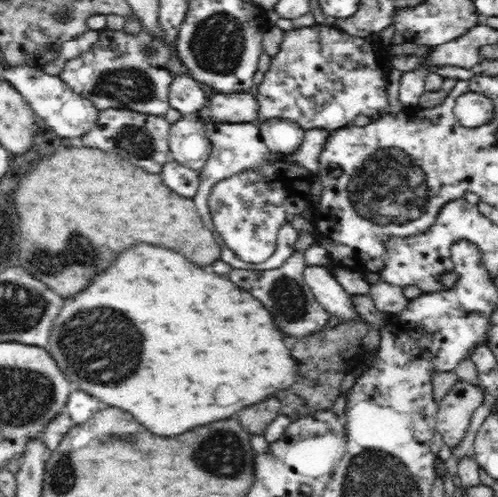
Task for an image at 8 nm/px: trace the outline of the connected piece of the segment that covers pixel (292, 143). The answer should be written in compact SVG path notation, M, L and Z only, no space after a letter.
M270 120L258 124L269 149L284 156L296 152L305 137L305 129L289 120Z

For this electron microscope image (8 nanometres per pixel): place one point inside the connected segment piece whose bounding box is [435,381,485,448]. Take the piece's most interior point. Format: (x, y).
(455, 410)

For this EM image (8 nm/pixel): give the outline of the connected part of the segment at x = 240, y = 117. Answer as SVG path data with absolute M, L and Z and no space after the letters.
M210 92L204 106L190 116L204 124L255 122L258 101L251 93L222 94Z

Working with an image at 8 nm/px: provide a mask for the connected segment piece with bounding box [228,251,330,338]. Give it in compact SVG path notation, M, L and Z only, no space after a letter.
M296 251L281 268L264 272L233 269L228 278L236 286L248 290L256 300L260 300L268 308L268 312L274 314L276 326L286 332L286 336L302 338L320 332L330 318L330 314L316 301L314 292L306 284L306 267L303 254Z

